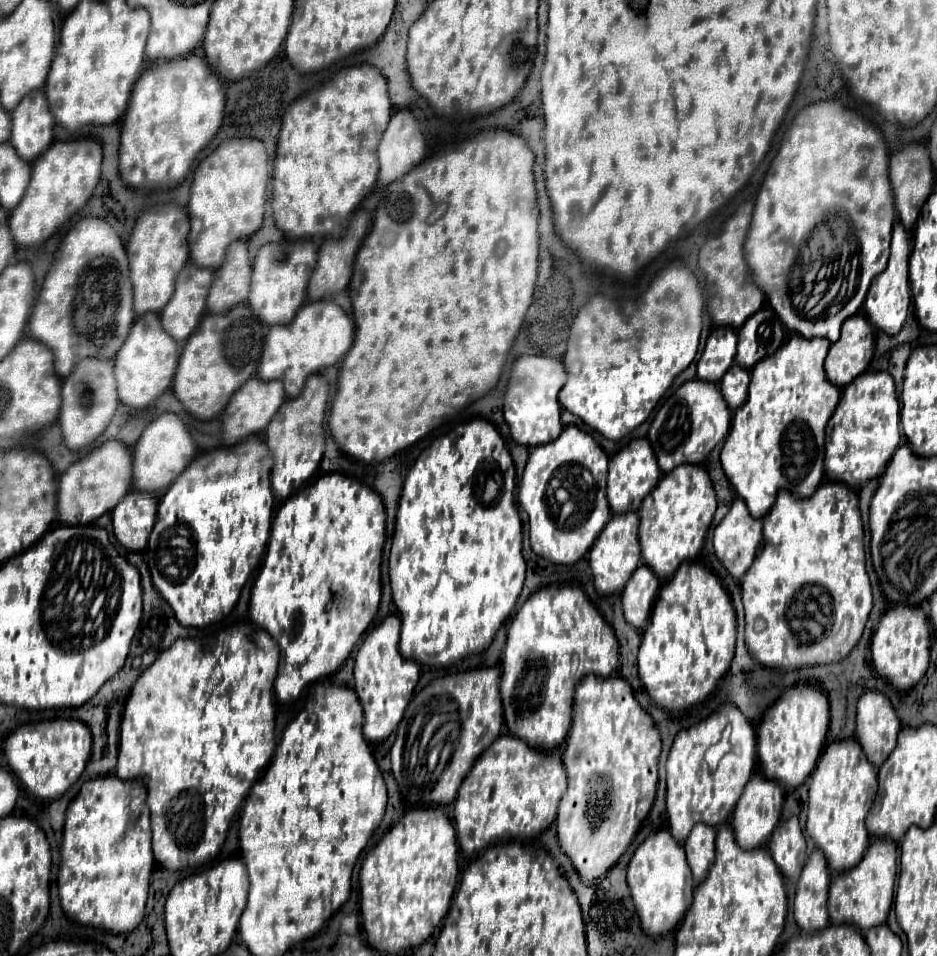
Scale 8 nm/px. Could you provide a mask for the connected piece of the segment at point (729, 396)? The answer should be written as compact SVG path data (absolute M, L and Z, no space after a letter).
M733 364L727 374L723 376L723 380L719 382L721 394L727 402L727 406L731 410L741 408L741 402L745 402L747 398L747 388L749 388L749 372L741 370L741 366Z

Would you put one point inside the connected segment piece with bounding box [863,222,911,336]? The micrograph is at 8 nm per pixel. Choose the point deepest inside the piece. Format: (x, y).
(887, 304)

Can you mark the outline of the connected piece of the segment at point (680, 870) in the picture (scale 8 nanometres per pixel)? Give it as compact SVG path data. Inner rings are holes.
M659 830L651 834L635 850L627 866L627 884L641 918L641 928L651 938L673 932L685 916L685 910L689 910L689 902L693 902L695 882L685 858L685 850L679 842L675 842L669 830Z

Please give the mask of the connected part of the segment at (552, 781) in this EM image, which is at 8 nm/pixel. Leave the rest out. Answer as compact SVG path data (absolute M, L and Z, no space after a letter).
M511 734L497 738L475 762L471 772L467 774L465 782L461 784L461 790L455 800L453 808L453 822L455 822L455 832L457 840L461 846L461 852L467 858L477 856L483 852L483 848L503 842L503 840L529 840L539 836L543 830L551 826L551 822L557 816L557 806L559 800L563 798L567 790L567 778L565 778L565 768L557 752L553 754L543 754L539 750L529 748L521 738L515 738Z

